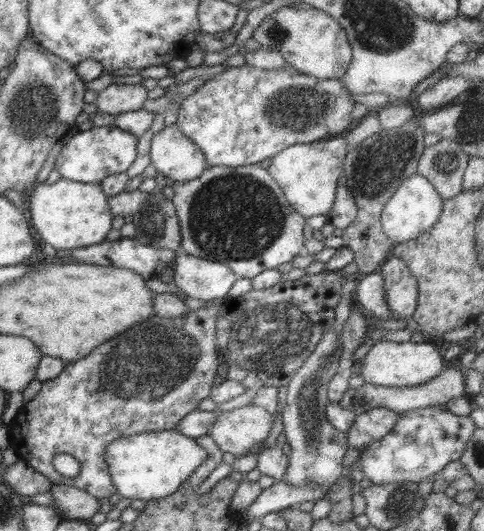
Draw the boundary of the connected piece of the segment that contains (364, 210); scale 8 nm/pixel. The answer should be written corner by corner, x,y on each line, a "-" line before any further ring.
419,118
394,129
381,129
377,134
366,138
345,155
342,169
344,172
345,186
353,194
358,206
355,220
351,222
342,238
344,246
355,253
355,264
358,273
363,275
377,271
378,268
392,256
392,240
385,234
382,227
382,210
390,196
399,188
400,182
418,172
418,162
425,150
423,137
426,135

